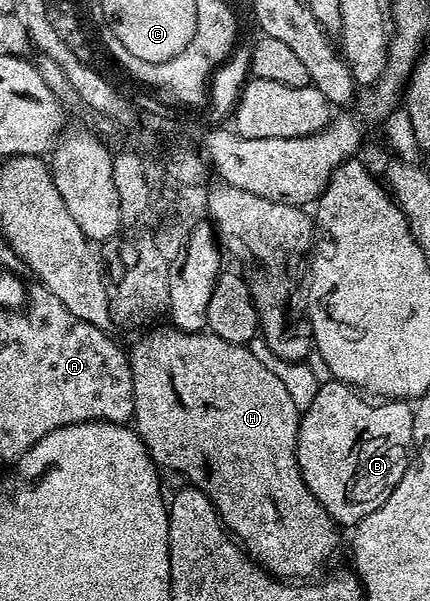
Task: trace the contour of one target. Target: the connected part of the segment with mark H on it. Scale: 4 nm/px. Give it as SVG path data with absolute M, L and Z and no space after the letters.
M165 325L165 327L153 326L145 330L140 340L133 345L132 351L128 355L128 367L132 371L132 400L134 409L132 419L134 420L134 430L146 445L148 455L157 468L168 471L177 471L191 486L196 487L212 503L212 508L224 522L225 528L238 540L241 548L255 562L259 563L269 575L281 581L308 581L312 575L336 550L340 547L341 528L322 509L318 497L310 493L306 481L302 481L302 473L298 469L298 457L296 456L296 441L298 439L298 429L300 428L300 416L302 414L294 405L294 397L286 393L286 385L274 377L274 373L268 368L267 362L259 359L251 350L251 346L242 343L231 343L222 341L222 337L202 331L179 331L176 327Z

